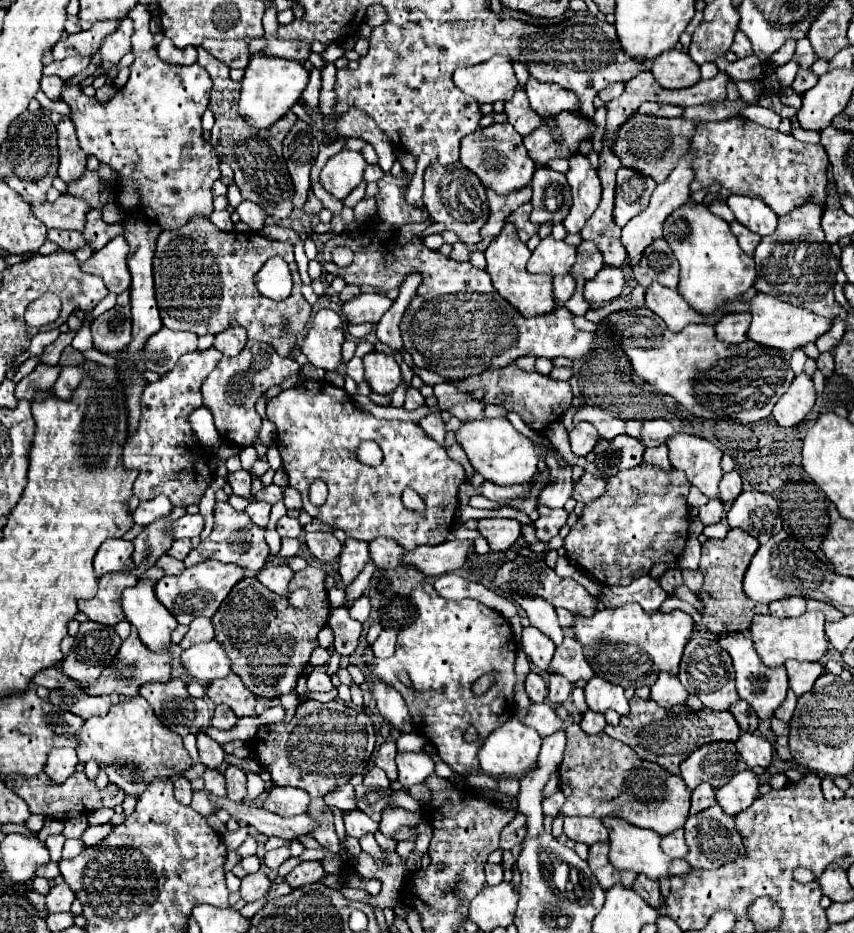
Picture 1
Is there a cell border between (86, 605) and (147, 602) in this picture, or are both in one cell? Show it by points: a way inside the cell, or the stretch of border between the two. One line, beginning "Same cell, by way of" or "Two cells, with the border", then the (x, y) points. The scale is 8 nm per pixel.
Two cells, with the border (125, 620), (125, 616), (120, 604), (123, 591), (128, 588), (133, 588), (139, 582)

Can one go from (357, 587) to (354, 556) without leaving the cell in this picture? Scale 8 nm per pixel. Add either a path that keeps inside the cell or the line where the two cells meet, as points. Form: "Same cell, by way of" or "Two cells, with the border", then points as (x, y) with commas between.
Two cells, with the border (347, 586), (349, 586), (360, 575), (360, 572), (365, 568), (365, 565), (370, 560)

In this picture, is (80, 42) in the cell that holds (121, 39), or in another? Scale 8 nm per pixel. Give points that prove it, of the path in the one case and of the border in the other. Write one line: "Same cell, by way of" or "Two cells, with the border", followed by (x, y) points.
Two cells, with the border (97, 54), (99, 47), (102, 45), (103, 39), (111, 35), (111, 33), (114, 33), (121, 26), (122, 20)

